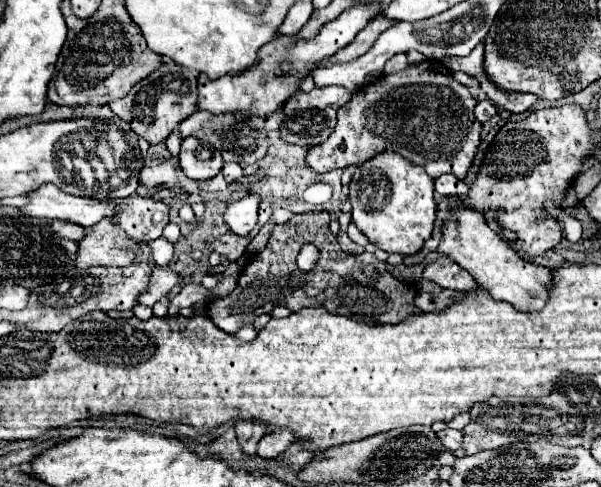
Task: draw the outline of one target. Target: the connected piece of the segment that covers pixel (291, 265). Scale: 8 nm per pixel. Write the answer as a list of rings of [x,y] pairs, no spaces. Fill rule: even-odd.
[[[312,212],[312,214],[296,214],[284,224],[276,224],[272,238],[266,250],[254,254],[244,270],[240,272],[238,288],[224,296],[214,298],[206,304],[208,318],[224,332],[236,334],[244,324],[252,324],[256,316],[272,312],[276,306],[286,306],[292,312],[298,312],[308,306],[322,306],[332,314],[342,314],[358,322],[380,322],[380,324],[398,324],[410,314],[422,314],[414,306],[416,290],[410,284],[396,280],[386,272],[386,262],[376,260],[372,254],[352,256],[346,252],[336,252],[336,238],[328,230],[328,214]],[[314,242],[320,250],[320,260],[312,268],[312,272],[302,272],[296,266],[298,250]],[[364,266],[376,266],[380,278],[370,278],[364,274]]]

